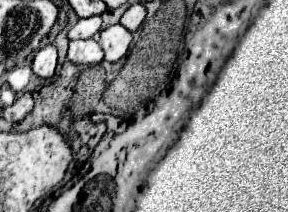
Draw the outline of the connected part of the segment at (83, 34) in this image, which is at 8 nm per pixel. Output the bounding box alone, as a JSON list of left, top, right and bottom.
[68,17,102,39]

